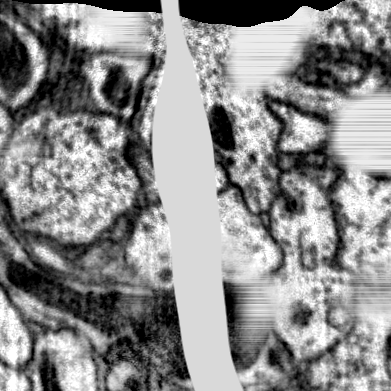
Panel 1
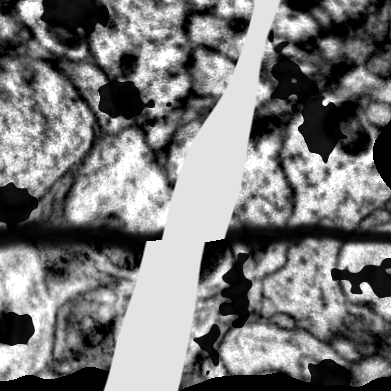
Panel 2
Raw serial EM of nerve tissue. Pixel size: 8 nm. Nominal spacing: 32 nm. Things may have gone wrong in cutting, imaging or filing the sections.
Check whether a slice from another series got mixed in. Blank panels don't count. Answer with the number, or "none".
none

